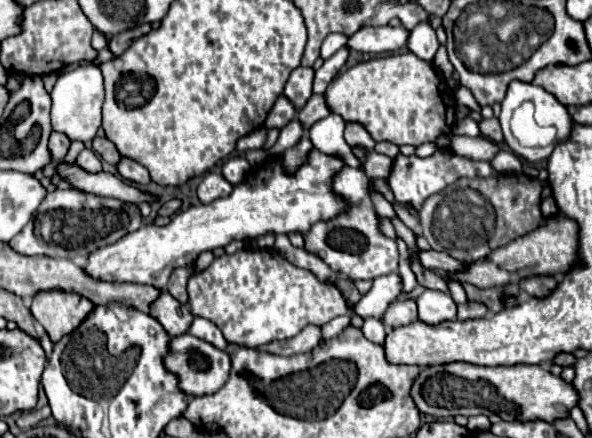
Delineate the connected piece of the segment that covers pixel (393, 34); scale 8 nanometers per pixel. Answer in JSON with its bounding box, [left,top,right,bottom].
[348,26,410,54]

